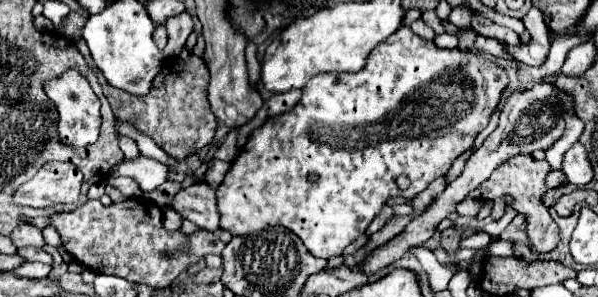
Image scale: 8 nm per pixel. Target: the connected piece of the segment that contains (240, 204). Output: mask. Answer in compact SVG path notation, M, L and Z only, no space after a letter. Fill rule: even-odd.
M401 26L395 34L391 34L385 42L377 44L365 66L359 70L359 72L343 72L343 74L317 74L315 78L309 80L309 84L303 88L303 98L301 102L285 112L285 114L279 114L279 116L271 116L267 118L259 128L255 128L251 132L251 138L247 140L247 144L241 148L241 152L237 154L237 158L231 162L231 168L229 172L225 174L225 180L221 182L221 186L217 188L217 206L221 210L221 228L227 230L231 236L245 236L245 234L253 234L253 232L259 232L259 230L265 230L269 226L283 226L283 228L289 228L291 232L295 232L305 248L317 256L317 258L331 258L331 256L339 256L343 254L345 246L349 246L359 234L363 234L367 230L367 226L373 222L373 218L381 212L381 208L385 206L385 202L391 198L391 196L403 196L403 198L415 198L419 192L423 192L435 178L439 176L445 176L449 172L449 168L453 166L453 162L463 154L467 152L471 146L473 146L473 140L475 136L489 124L489 118L491 114L497 110L497 104L501 100L501 94L503 90L507 88L509 84L509 78L507 78L507 72L483 58L483 56L477 56L469 50L459 50L459 48L453 48L453 50L443 50L443 48L437 48L433 42L427 42L423 40L421 36L417 36L411 28L407 26ZM315 174L317 180L309 180L309 176ZM397 176L409 176L411 178L411 186L407 190L399 190L395 180Z

